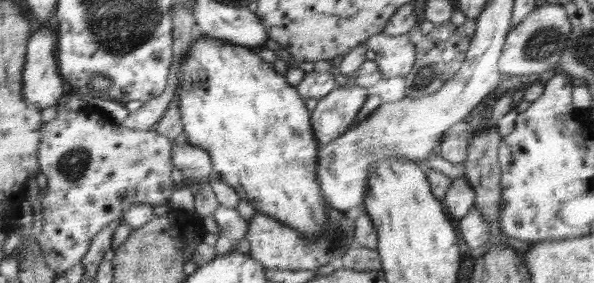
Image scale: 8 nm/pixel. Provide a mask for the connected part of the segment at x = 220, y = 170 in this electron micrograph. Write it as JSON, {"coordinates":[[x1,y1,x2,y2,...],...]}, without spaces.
{"coordinates":[[205,35,199,36,198,39,192,40,184,59,180,62,177,79,179,79,179,88,177,89,178,107,181,115,181,122,183,123,183,130,186,134,186,142,192,147,199,147,209,153,212,170,219,174,219,180,232,186,239,195,239,198,247,201,255,202,255,210,257,213,272,216,279,222,282,222,290,229,298,230,302,237,309,240,315,240,320,237,323,225,327,220,328,210,332,208,326,201,326,198,321,194,316,174,316,166,318,165,318,142,314,138,312,129,310,110,305,106,305,99,298,93,298,90,290,86,286,79,281,76,272,64,263,61,258,55,258,51,250,47,231,44,224,40,219,40]]}

